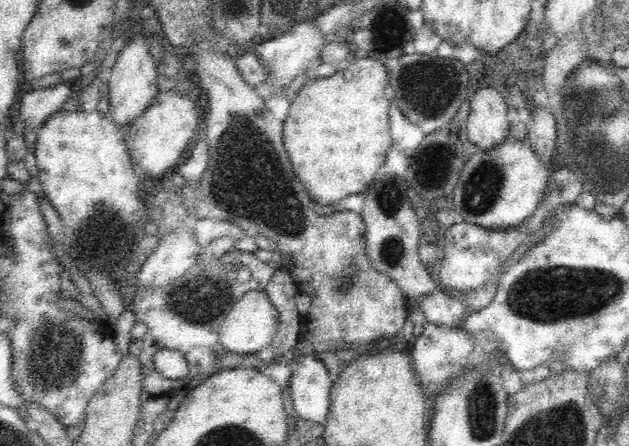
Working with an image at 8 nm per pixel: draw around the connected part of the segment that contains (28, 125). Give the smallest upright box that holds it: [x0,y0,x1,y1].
[17,81,73,134]

